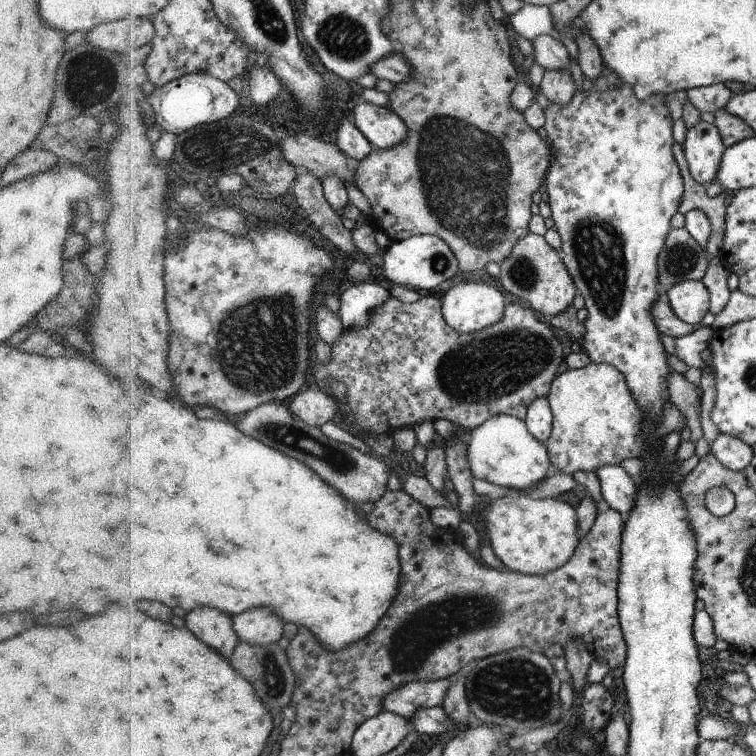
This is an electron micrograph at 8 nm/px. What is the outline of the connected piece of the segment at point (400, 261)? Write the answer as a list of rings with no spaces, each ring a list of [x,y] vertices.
[[[416,235],[392,242],[374,260],[382,266],[381,273],[388,280],[414,291],[428,290],[428,292],[432,292],[432,289],[453,278],[461,270],[460,262],[453,248],[444,239],[432,235]]]

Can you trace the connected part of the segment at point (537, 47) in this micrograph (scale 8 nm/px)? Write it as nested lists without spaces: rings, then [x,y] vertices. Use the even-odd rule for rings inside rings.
[[[540,34],[530,40],[534,48],[534,60],[548,70],[566,70],[570,64],[568,45],[550,35]]]

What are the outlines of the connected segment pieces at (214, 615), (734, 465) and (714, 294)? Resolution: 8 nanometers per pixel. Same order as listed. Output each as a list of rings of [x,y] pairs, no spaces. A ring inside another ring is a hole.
[[[202,608],[192,612],[188,616],[188,626],[190,630],[194,630],[194,634],[198,634],[198,638],[202,638],[202,642],[214,646],[214,650],[218,650],[226,658],[234,656],[241,641],[238,632],[234,630],[234,620],[220,610]]]
[[[720,433],[712,444],[712,449],[709,451],[714,454],[714,458],[718,462],[722,462],[726,468],[740,472],[750,464],[752,457],[755,455],[752,446],[742,442],[740,436],[736,438],[734,434]]]
[[[712,256],[710,264],[706,269],[702,282],[709,289],[709,296],[711,298],[711,306],[709,311],[717,315],[724,310],[724,306],[728,304],[731,292],[728,286],[728,279],[732,272],[728,270],[728,266],[722,262],[722,258]]]

